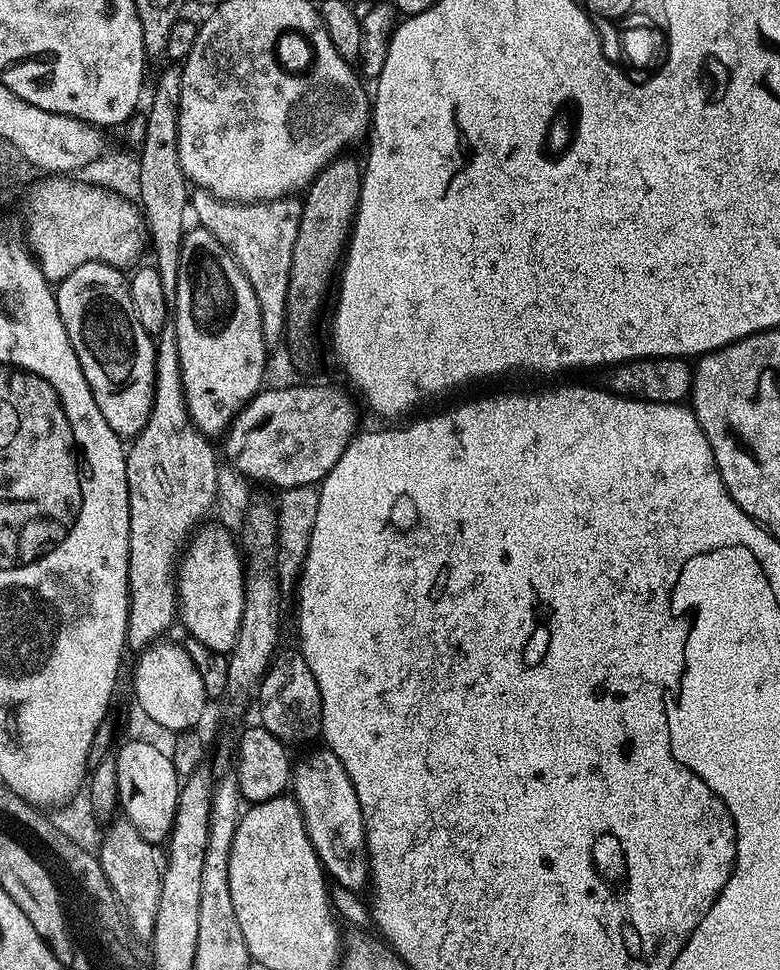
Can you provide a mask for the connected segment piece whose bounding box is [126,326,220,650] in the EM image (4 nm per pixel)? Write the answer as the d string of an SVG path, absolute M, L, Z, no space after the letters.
M165 326L160 331L156 346L156 377L152 394L152 409L142 430L127 445L126 482L130 498L130 554L128 555L128 638L129 649L143 650L159 641L164 632L178 620L176 571L178 557L186 541L193 535L200 519L216 503L216 479L220 473L216 464L213 441L198 431L184 401L182 374L178 362L178 342L175 327Z

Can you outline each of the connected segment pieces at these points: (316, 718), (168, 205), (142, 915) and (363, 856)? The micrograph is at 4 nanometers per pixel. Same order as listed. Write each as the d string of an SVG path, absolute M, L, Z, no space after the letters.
M298 650L281 651L268 666L263 680L258 685L260 696L259 723L270 734L274 734L285 745L304 744L321 735L322 698L318 690L318 682L314 682L314 674L310 674L310 666L306 666L304 656Z
M170 67L174 68L164 68L160 77L155 77L154 103L147 112L146 138L138 153L141 166L138 204L144 214L150 248L156 251L154 267L162 278L162 290L168 298L176 295L180 244L184 241L186 231L184 211L187 213L190 208L190 181L184 177L178 162L178 106L182 102L182 67Z
M117 818L104 832L100 840L98 857L106 882L113 888L122 907L126 910L126 918L137 941L148 942L152 939L154 918L158 912L158 898L162 890L160 874L162 860L156 857L157 849L126 819Z
M327 748L310 753L293 769L292 794L299 802L307 836L325 873L337 884L357 892L363 891L370 880L364 815L361 814L357 791L342 762Z

